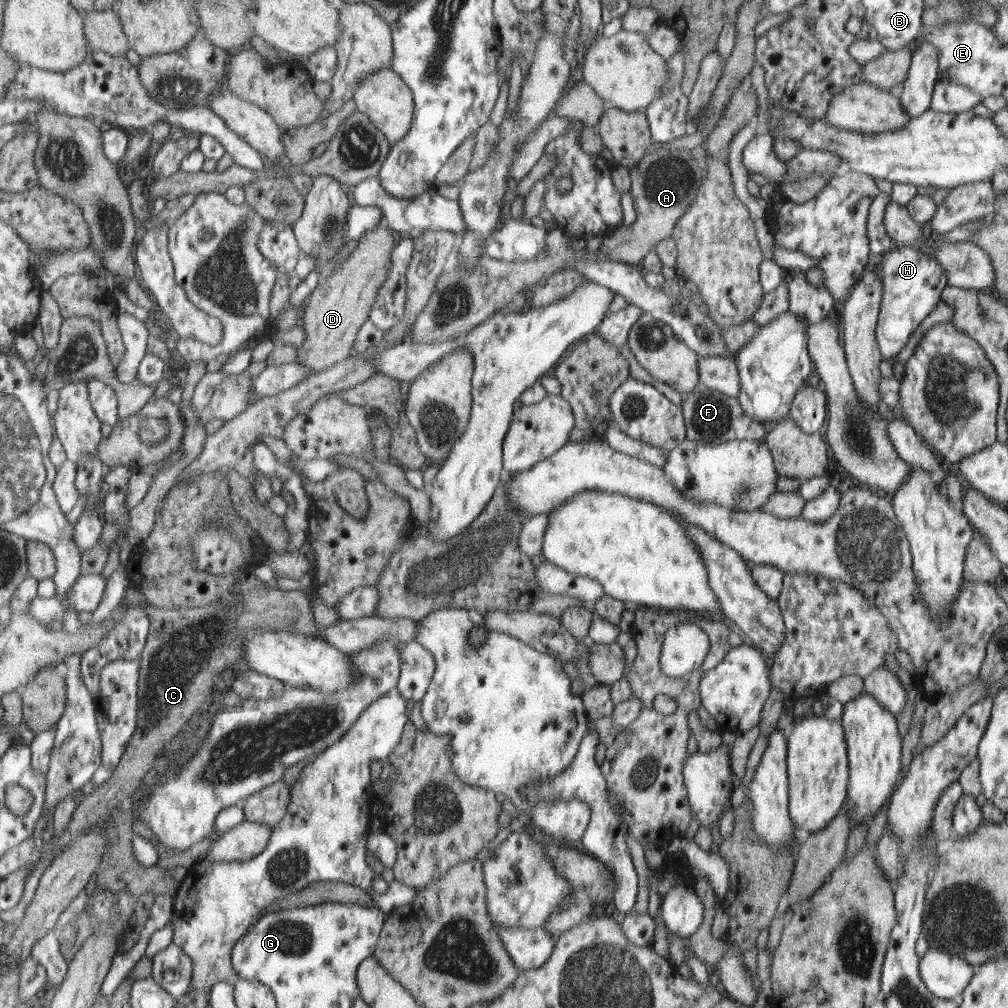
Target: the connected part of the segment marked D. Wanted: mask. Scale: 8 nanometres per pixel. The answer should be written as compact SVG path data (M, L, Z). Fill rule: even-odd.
M378 223L374 230L364 234L359 240L358 249L354 250L342 262L342 266L332 276L328 276L328 278L320 282L319 286L311 292L311 297L302 308L303 316L300 319L299 327L303 328L307 335L304 344L297 349L296 361L309 366L308 370L310 372L319 373L324 369L329 369L332 365L353 354L359 330L364 322L370 318L371 308L375 305L375 299L377 298L376 295L380 293L380 289L388 279L392 250L394 250L394 236L390 232L390 227Z

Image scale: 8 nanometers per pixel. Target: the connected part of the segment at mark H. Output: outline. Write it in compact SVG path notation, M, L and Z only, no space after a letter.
M895 246L892 251L876 258L871 267L883 287L875 334L877 345L882 358L893 358L906 346L920 322L941 301L941 292L947 286L947 275L935 260L922 254L916 247Z

